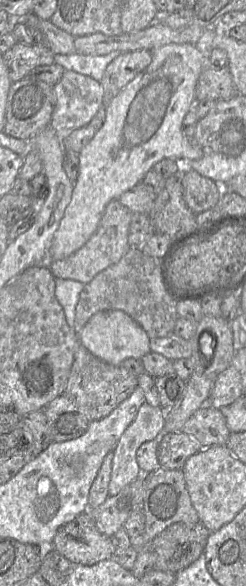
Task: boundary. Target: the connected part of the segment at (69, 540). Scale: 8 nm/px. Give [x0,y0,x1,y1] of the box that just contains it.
[51,510,115,565]

